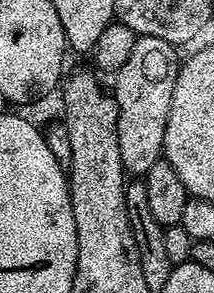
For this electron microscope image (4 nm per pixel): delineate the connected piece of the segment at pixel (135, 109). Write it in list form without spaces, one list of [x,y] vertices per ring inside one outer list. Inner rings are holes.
[[[141,35],[136,40],[126,65],[115,72],[116,91],[114,98],[118,109],[118,149],[122,153],[122,165],[125,172],[132,177],[143,177],[156,163],[161,162],[164,154],[166,121],[170,117],[170,105],[174,97],[174,81],[180,72],[181,56],[176,56],[177,48],[160,37]]]

